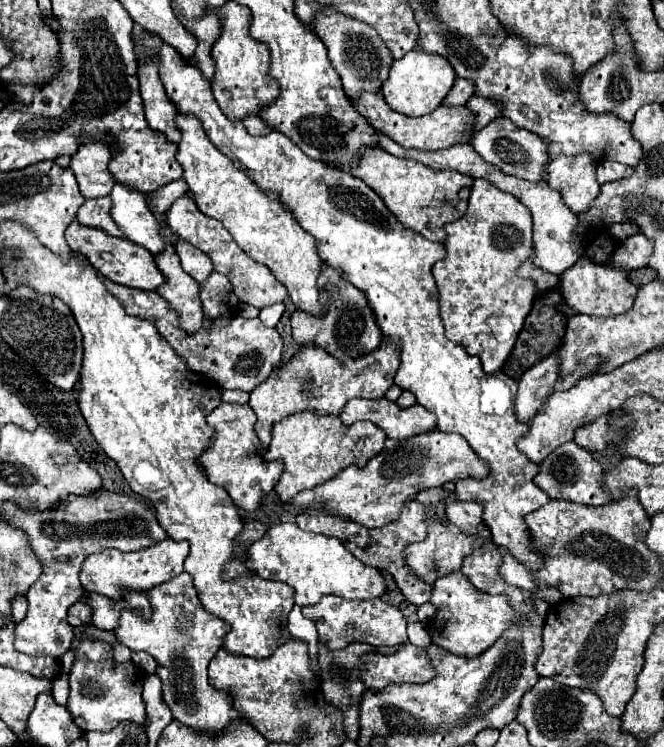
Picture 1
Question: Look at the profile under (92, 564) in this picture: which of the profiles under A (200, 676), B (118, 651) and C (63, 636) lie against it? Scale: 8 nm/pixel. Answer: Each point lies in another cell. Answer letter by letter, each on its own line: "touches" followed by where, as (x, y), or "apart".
A: touches (165, 581)
B: apart
C: touches (116, 549)

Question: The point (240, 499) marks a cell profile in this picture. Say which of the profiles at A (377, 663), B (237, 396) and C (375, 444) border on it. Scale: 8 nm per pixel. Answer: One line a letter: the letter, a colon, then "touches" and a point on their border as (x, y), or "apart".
A: apart
B: touches (234, 402)
C: touches (272, 463)

